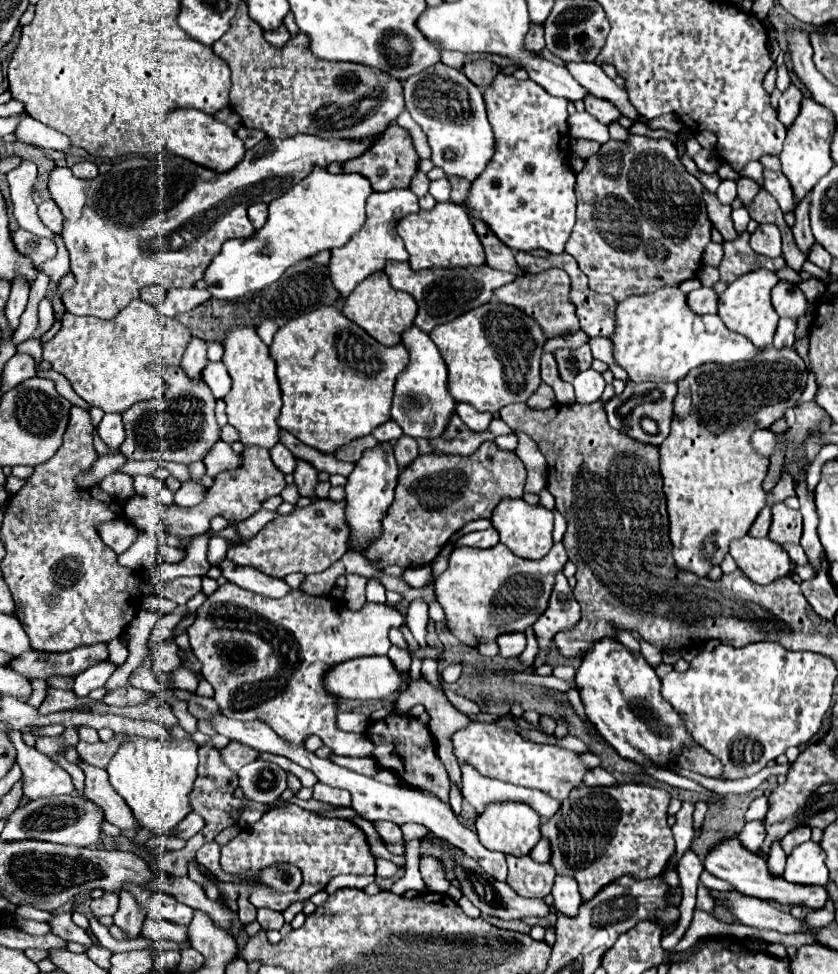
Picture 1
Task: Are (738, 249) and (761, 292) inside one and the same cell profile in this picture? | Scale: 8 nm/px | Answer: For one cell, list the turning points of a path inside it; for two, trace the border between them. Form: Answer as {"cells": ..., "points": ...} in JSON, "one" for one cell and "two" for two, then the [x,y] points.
{"cells":"two","points":[[718,297],[723,294],[729,284],[732,284],[742,275],[760,269],[776,272]]}

